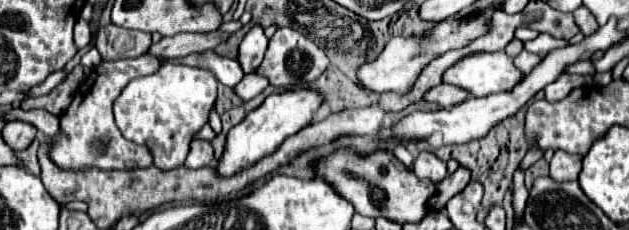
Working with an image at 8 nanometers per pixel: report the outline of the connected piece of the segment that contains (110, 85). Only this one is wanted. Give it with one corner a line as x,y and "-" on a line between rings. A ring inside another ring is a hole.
142,55
136,59
118,59
118,61
102,61
92,69
82,89
76,91
72,105
60,115
60,133
52,137
52,145
48,157
54,165
64,171
86,171
90,167
112,171
112,169
140,169
150,167
154,159
150,157
150,149
144,145
134,145
134,141
126,141
120,129
116,127
112,105
118,99
118,93
128,85
130,79
140,75
150,75
160,69
160,59

